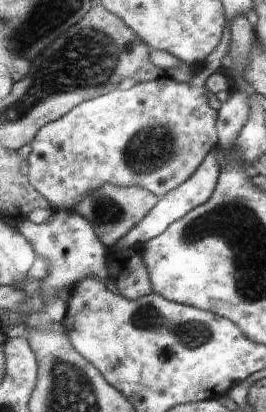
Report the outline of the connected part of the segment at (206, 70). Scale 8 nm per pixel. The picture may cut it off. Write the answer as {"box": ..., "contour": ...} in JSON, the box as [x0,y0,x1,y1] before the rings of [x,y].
{"box":[29,35,230,209],"contour":[[[224,35],[215,51],[196,67],[190,81],[182,82],[164,76],[136,83],[128,91],[114,89],[112,93],[76,105],[76,109],[72,109],[68,117],[62,116],[44,125],[29,157],[32,163],[30,175],[32,183],[51,203],[52,209],[74,209],[84,196],[106,184],[138,186],[160,198],[186,183],[206,161],[207,155],[216,147],[216,141],[219,141],[216,139],[217,111],[208,105],[207,79],[222,69],[222,60],[229,51],[230,42],[230,37]]]}

